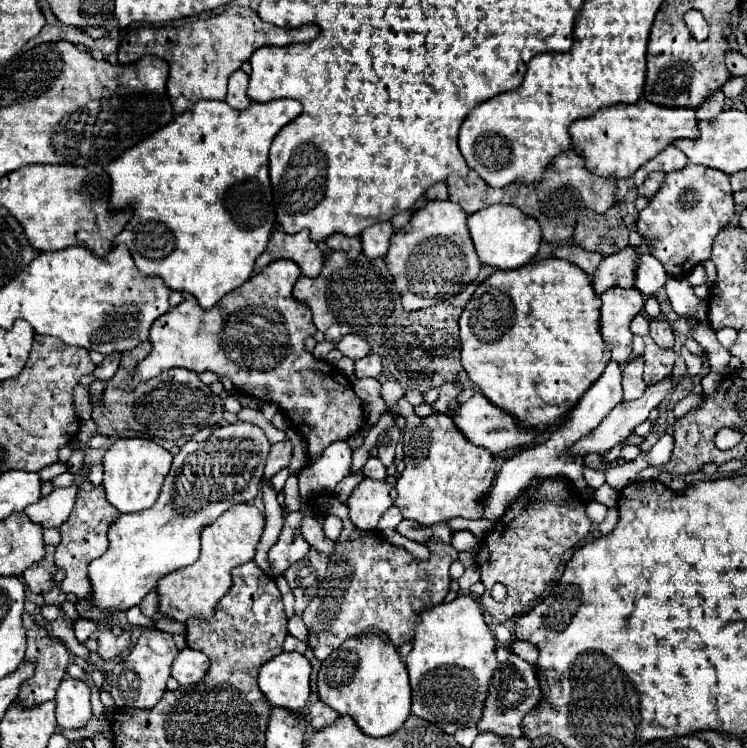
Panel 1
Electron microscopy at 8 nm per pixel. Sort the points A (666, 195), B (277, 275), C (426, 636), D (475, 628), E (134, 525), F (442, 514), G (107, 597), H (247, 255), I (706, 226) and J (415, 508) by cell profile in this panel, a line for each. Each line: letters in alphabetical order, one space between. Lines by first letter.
A I
B
C D
E G
F J
H

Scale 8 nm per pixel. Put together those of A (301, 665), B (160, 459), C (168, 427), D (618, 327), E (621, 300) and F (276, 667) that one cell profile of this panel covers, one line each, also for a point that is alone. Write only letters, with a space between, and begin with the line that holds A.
A F
B
C
D E

